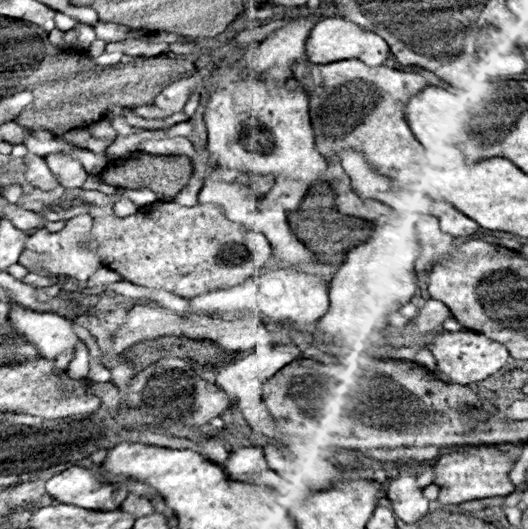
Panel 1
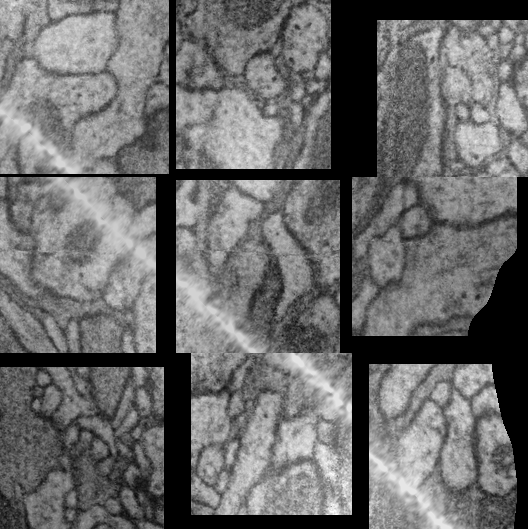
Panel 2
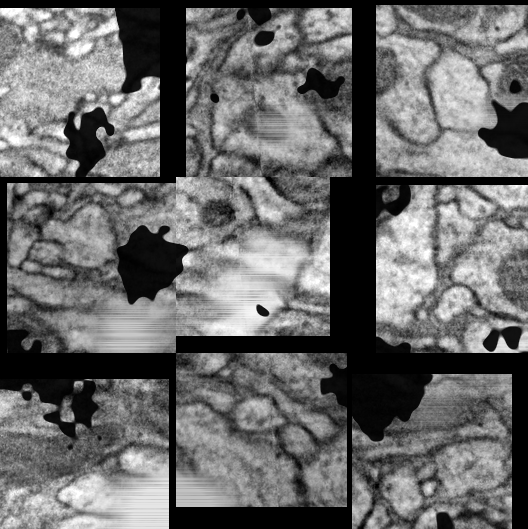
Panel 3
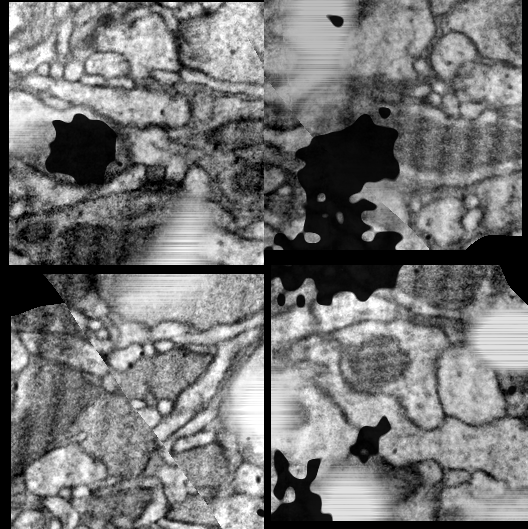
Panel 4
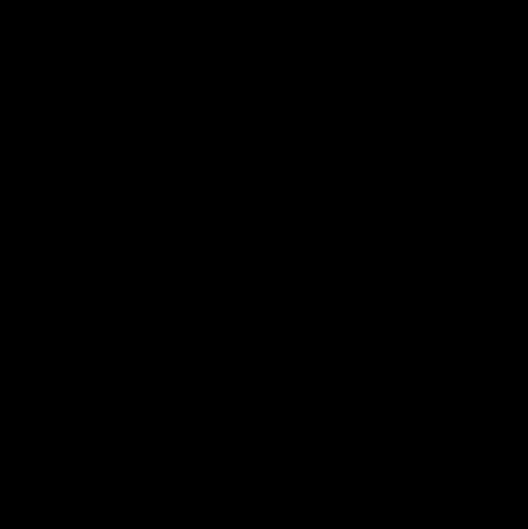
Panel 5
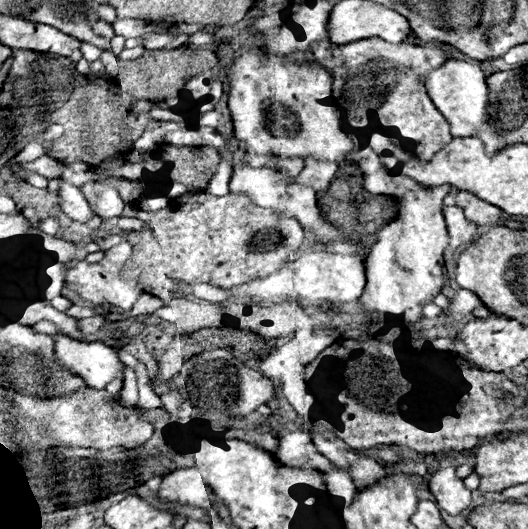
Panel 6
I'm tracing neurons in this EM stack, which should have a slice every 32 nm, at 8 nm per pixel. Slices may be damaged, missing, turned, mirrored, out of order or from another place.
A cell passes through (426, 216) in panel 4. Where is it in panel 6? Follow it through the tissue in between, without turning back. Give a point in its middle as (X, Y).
(453, 497)

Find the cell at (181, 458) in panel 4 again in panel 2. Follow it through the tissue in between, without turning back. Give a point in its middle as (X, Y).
(101, 339)

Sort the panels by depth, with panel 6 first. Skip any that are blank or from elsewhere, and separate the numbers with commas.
6, 1, 3, 2, 4

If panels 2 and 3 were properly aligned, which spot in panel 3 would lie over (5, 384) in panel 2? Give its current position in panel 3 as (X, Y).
(104, 62)

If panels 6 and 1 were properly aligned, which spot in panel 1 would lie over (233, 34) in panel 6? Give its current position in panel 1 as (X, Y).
(214, 46)

